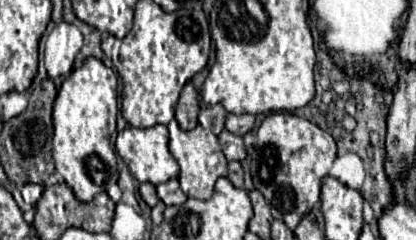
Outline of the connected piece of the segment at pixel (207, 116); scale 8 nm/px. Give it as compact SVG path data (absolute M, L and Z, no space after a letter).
M207 106L200 111L198 123L213 130L213 134L219 134L224 129L225 116L227 110L223 106Z

